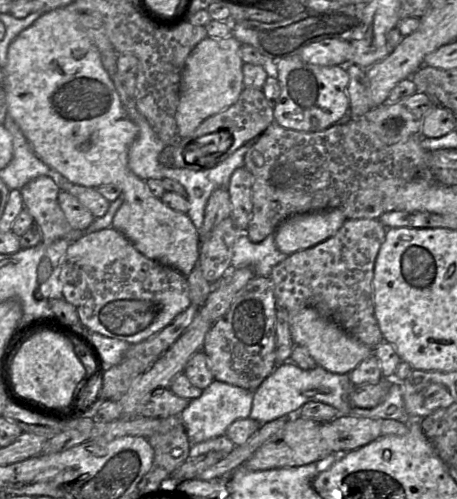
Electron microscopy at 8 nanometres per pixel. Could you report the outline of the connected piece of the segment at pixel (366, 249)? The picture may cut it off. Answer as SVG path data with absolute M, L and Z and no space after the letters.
M379 219L346 220L334 236L313 247L288 255L273 267L270 274L277 305L286 308L289 313L314 308L349 336L375 349L384 341L384 337L374 313L373 276L376 257L386 233L387 229Z

